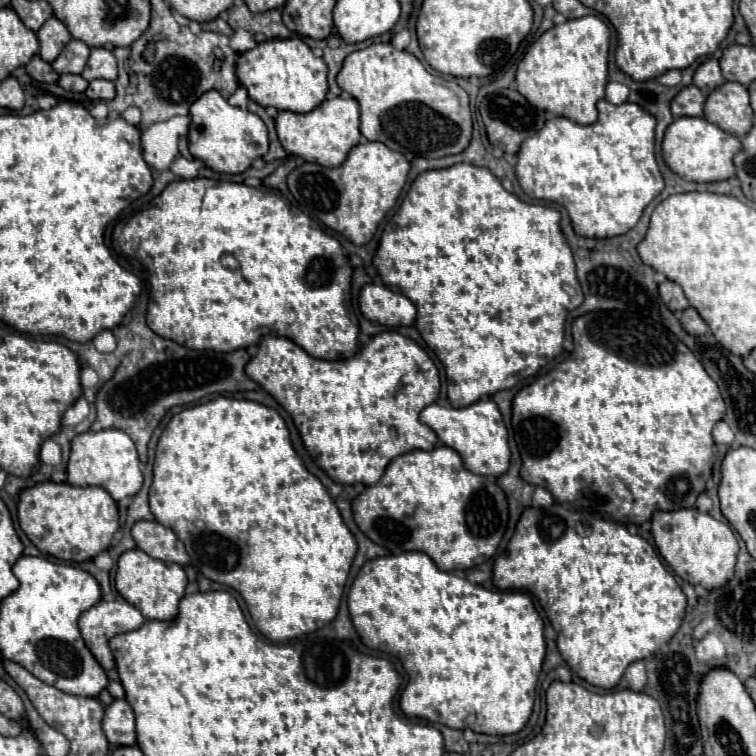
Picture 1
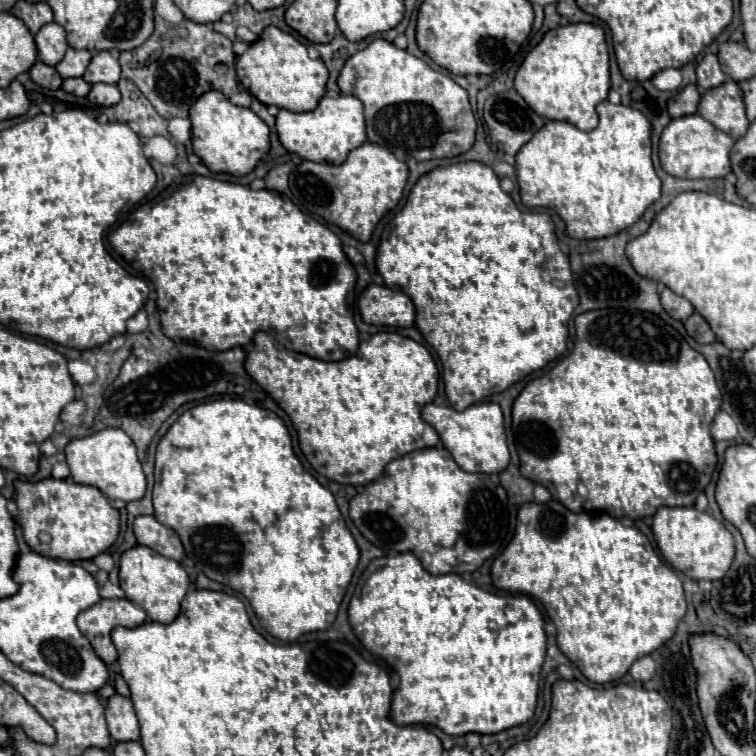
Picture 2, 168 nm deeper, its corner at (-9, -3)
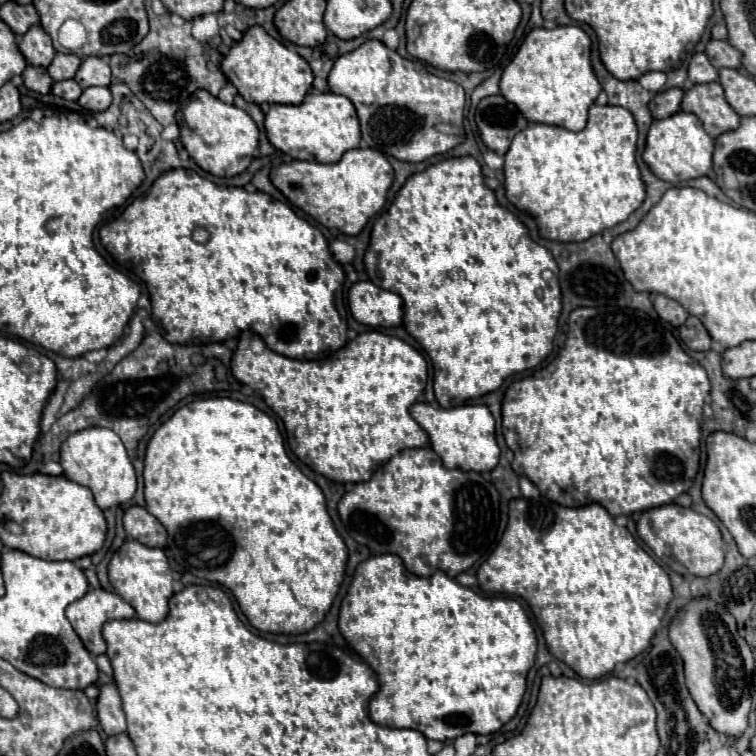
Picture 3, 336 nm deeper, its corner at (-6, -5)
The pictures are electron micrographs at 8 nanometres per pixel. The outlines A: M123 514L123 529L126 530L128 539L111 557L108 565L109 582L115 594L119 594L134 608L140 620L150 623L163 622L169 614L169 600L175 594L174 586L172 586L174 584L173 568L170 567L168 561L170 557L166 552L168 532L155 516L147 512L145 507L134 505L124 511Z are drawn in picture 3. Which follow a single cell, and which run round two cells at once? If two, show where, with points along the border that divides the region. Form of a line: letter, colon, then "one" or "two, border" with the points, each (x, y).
A: two, border (128, 538), (136, 539), (149, 547), (160, 547), (165, 550)

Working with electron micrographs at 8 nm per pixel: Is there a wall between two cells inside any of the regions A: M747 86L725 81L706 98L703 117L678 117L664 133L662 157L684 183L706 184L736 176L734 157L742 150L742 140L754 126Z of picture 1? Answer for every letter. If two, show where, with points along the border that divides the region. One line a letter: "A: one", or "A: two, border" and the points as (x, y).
A: two, border (703, 117), (722, 128), (741, 140)

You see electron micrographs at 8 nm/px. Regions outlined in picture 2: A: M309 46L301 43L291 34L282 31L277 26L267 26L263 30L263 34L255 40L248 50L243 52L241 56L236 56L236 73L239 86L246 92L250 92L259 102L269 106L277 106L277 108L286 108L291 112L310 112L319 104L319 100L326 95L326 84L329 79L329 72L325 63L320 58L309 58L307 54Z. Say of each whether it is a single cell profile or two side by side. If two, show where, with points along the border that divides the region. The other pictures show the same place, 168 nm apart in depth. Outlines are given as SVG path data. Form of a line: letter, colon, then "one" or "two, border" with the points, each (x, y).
A: one

